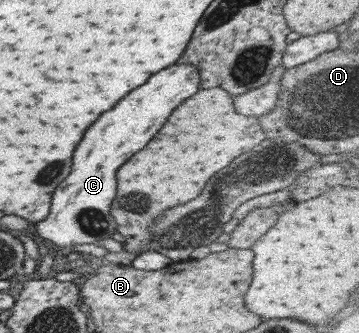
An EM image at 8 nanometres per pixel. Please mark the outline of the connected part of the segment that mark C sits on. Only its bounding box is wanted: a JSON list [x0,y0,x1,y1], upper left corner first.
[35,65,199,249]

